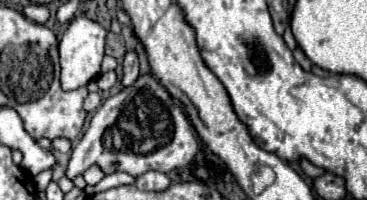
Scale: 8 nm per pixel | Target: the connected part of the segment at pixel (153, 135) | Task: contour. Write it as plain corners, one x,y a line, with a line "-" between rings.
146,73
140,75
130,87
108,97
96,109
90,127
72,151
66,177
74,179
90,165
98,165
104,173
124,171
132,177
138,177
150,169
170,173
172,169
186,167
194,159
196,151
198,141
194,137
194,127
182,111
180,101
174,101
158,79

